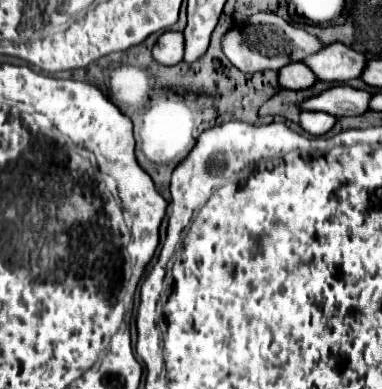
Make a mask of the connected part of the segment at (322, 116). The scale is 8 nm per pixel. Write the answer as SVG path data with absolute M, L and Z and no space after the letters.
M302 111L302 115L300 115L300 125L310 135L326 135L336 125L336 121L338 119L334 115L328 115L328 113Z

